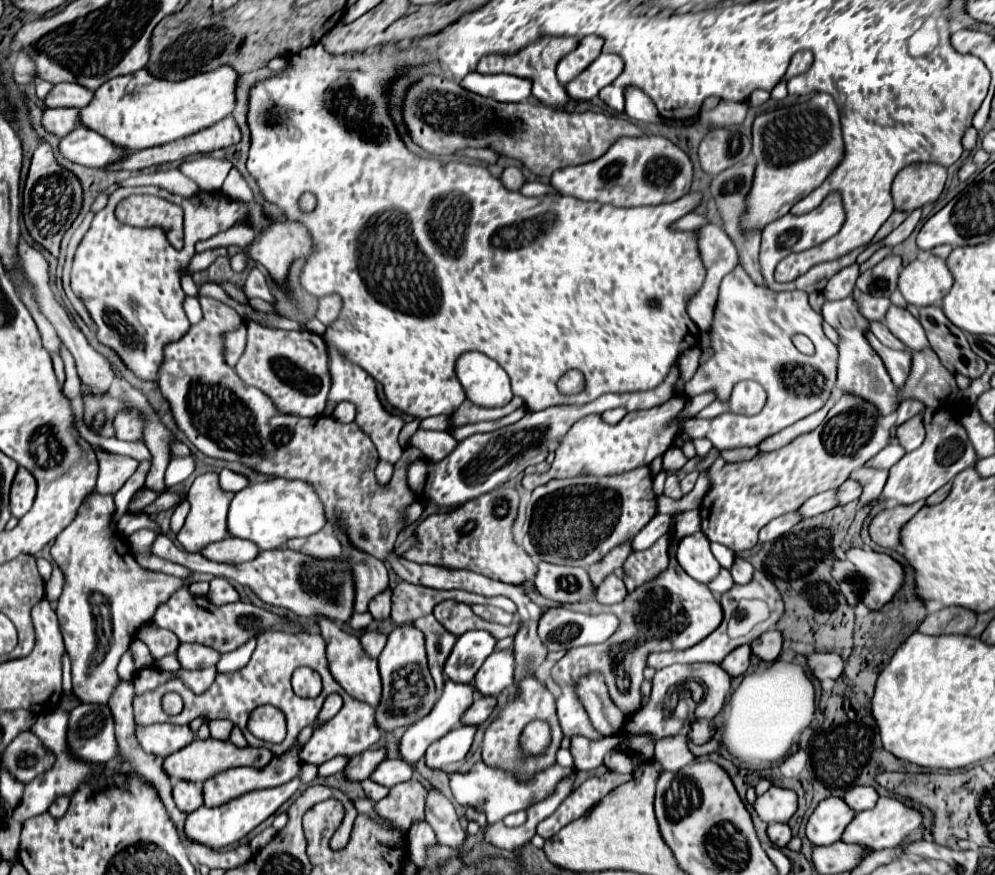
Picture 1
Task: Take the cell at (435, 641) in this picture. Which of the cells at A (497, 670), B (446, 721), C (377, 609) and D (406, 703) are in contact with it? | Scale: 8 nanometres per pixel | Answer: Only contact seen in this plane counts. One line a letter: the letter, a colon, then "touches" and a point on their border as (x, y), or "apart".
A: apart
B: touches (443, 685)
C: apart
D: touches (426, 657)

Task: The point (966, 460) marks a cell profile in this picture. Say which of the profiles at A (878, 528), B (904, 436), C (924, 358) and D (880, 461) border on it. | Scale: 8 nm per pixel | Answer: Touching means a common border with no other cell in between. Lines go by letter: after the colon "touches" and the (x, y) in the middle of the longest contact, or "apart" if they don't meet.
A: touches (908, 504)
B: touches (924, 429)
C: touches (922, 403)
D: touches (897, 462)

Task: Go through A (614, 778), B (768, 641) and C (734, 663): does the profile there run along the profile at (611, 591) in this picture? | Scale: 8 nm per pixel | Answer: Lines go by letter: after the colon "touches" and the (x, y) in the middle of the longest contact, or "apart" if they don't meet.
A: apart
B: apart
C: apart

